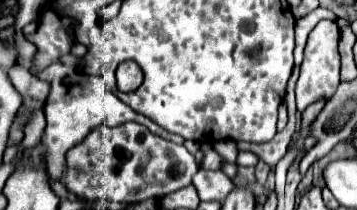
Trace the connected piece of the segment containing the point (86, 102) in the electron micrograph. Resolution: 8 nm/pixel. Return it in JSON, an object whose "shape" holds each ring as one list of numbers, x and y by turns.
{"shape":[[74,73,64,77,60,83,56,83,50,89,50,95,46,99,44,105,44,115,46,115,46,131,42,141,46,143,46,151,48,151,48,171,52,175,52,181,60,181,66,173,66,153,68,149,72,149,74,145,78,145,92,129,106,125,106,127,118,127,126,121,134,121,140,123,144,127,148,127,154,135,160,135,162,139,168,139,172,143,184,143,184,139,180,135,172,135,168,131,164,131,162,127,156,127,156,123,152,123,150,119,146,119,144,115,132,111,126,103,122,103,104,83,104,79,100,79,98,75,86,75,86,73]]}

